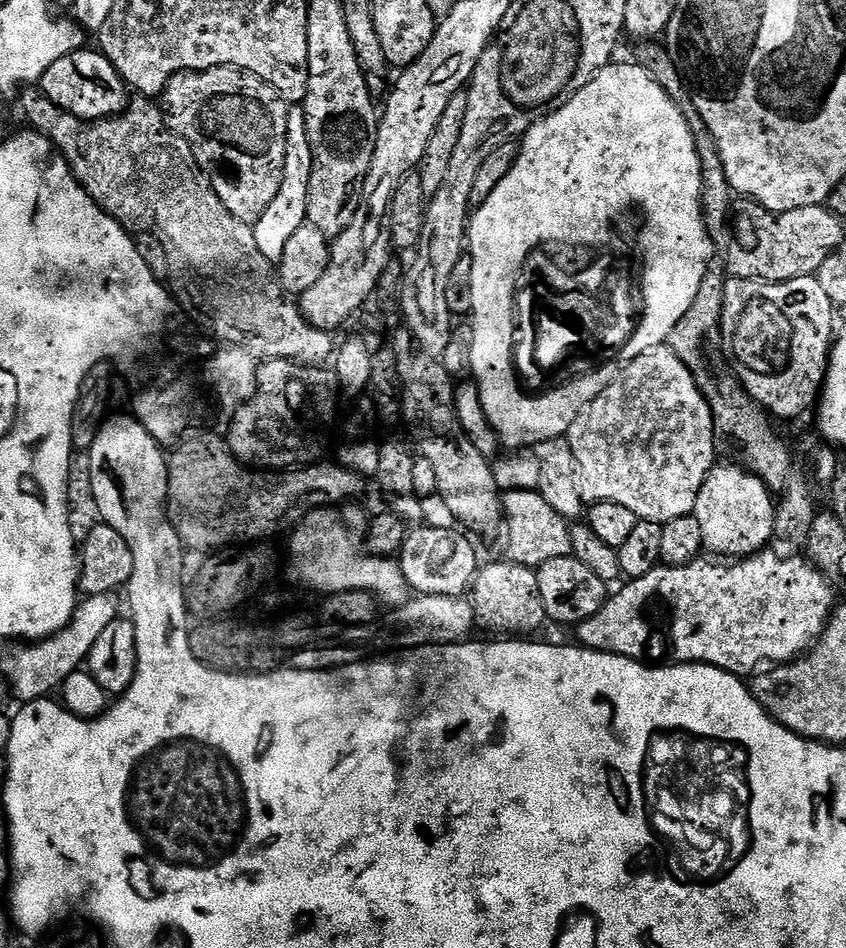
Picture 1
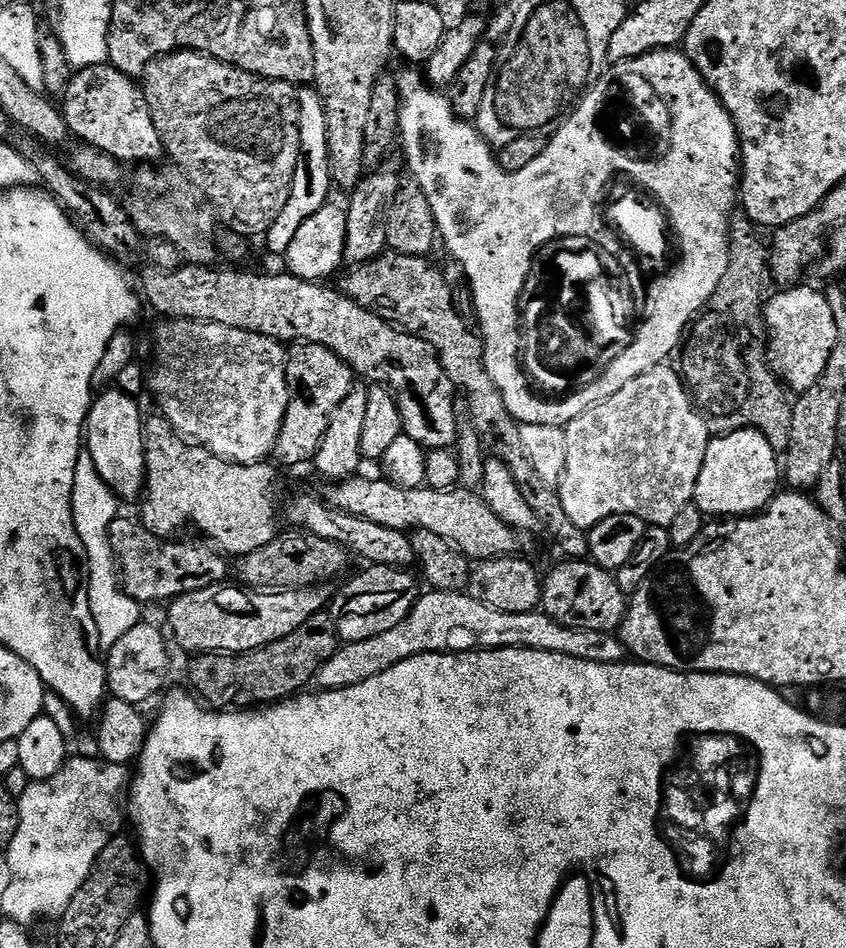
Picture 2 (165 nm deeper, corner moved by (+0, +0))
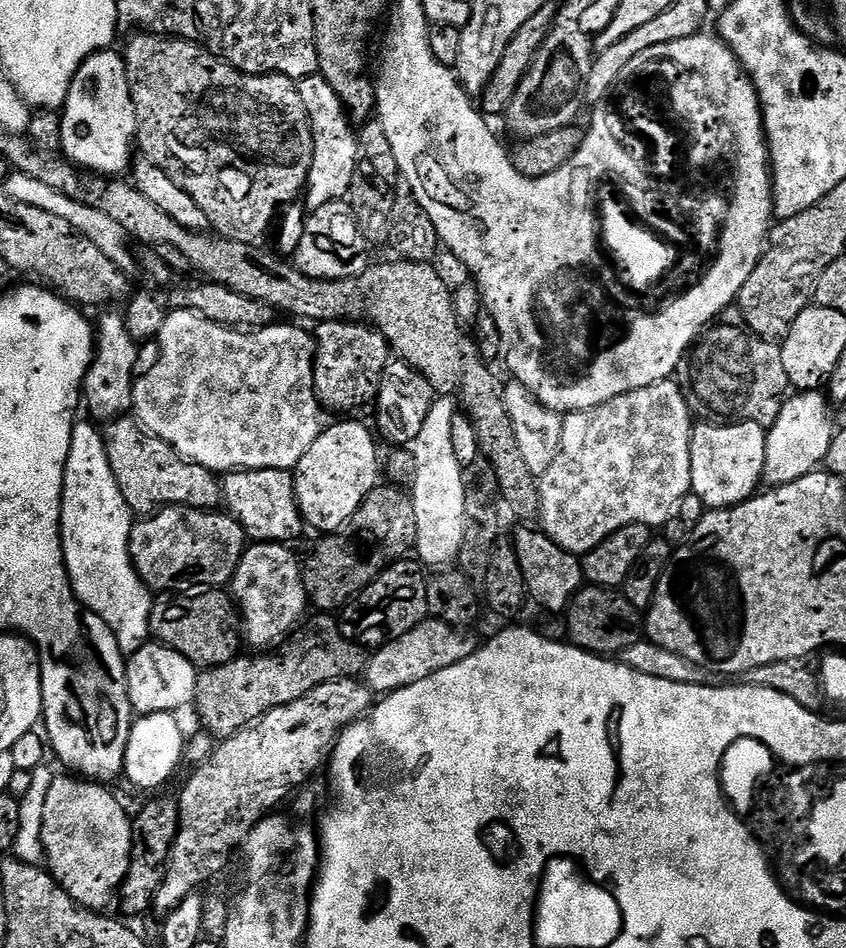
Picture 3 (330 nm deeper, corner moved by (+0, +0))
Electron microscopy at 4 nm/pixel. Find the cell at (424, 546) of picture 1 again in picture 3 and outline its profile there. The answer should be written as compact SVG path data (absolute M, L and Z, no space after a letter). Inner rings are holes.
M241 468L223 473L222 504L228 515L243 526L245 537L258 544L287 545L306 528L296 501L293 473L283 468Z

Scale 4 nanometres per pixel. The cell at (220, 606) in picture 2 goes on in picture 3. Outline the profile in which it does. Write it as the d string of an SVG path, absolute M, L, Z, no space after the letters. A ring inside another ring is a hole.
M206 590L191 596L164 594L153 601L151 635L186 657L198 668L235 660L242 647L242 621L233 597L224 590Z

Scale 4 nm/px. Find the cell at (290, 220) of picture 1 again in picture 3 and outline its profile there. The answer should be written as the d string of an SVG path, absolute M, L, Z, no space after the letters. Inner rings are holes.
M308 76L305 80L299 81L298 87L302 106L306 106L314 142L314 154L310 162L310 174L302 204L305 209L315 210L347 197L350 182L354 178L354 166L358 162L357 129L353 121L348 119L338 94L334 94L334 86L330 86L330 82L326 82L324 76Z

